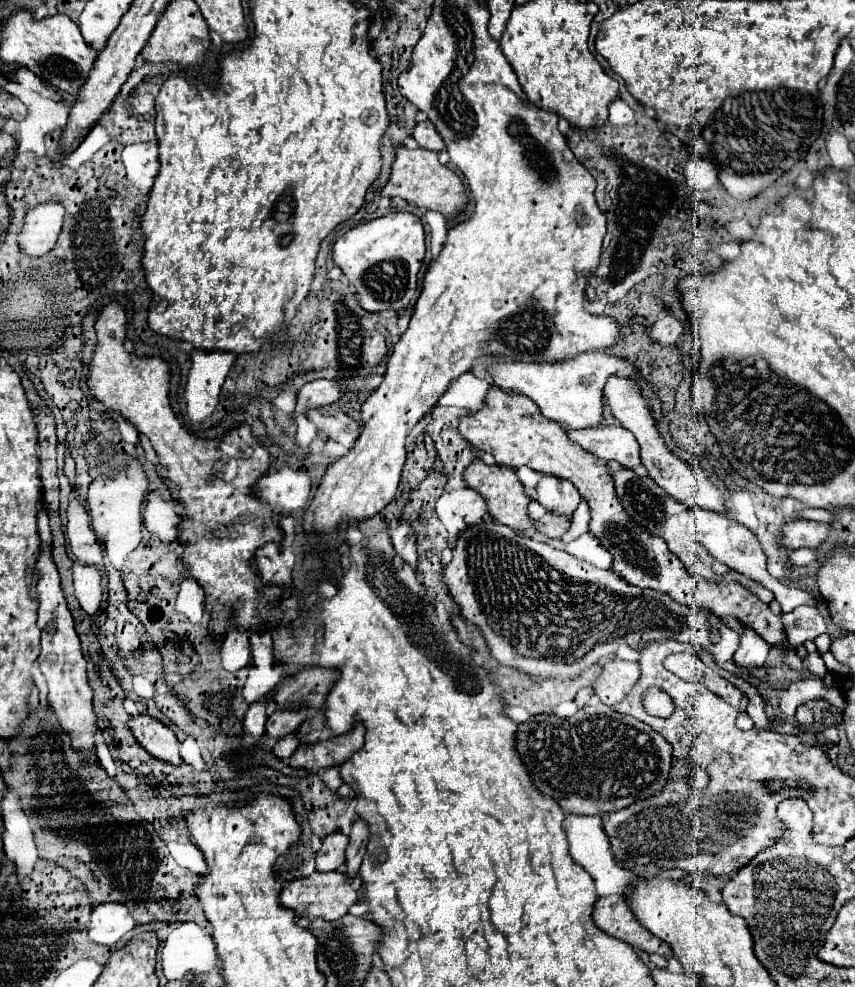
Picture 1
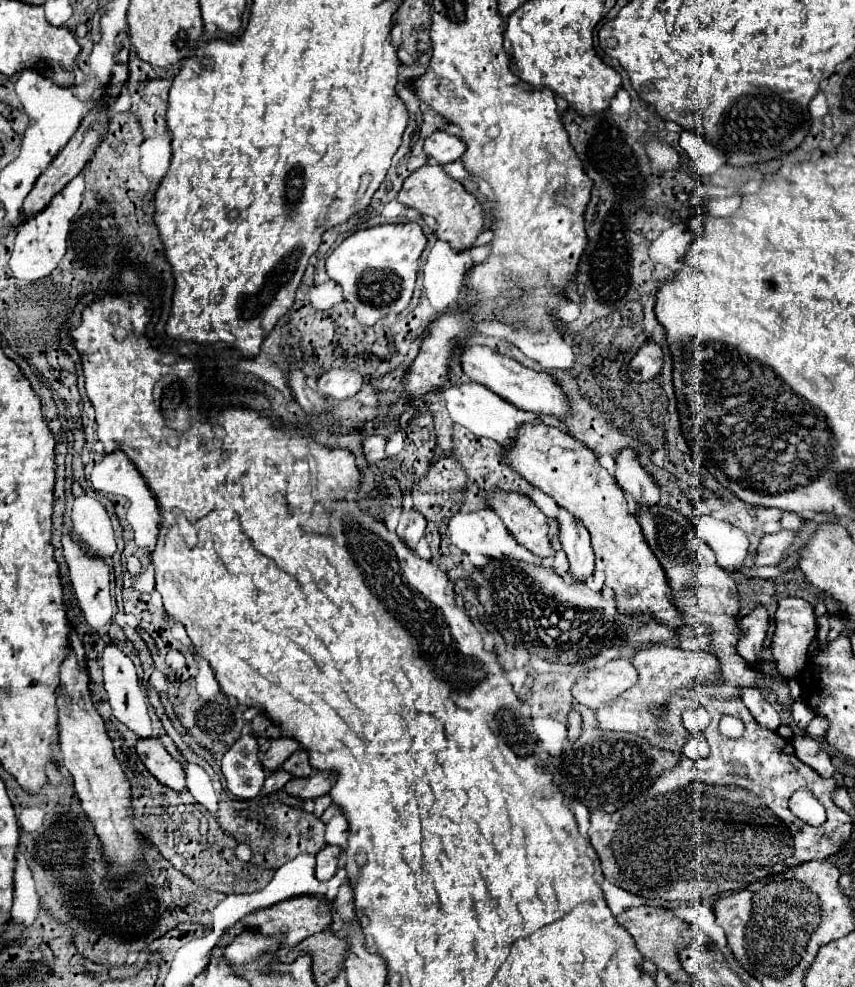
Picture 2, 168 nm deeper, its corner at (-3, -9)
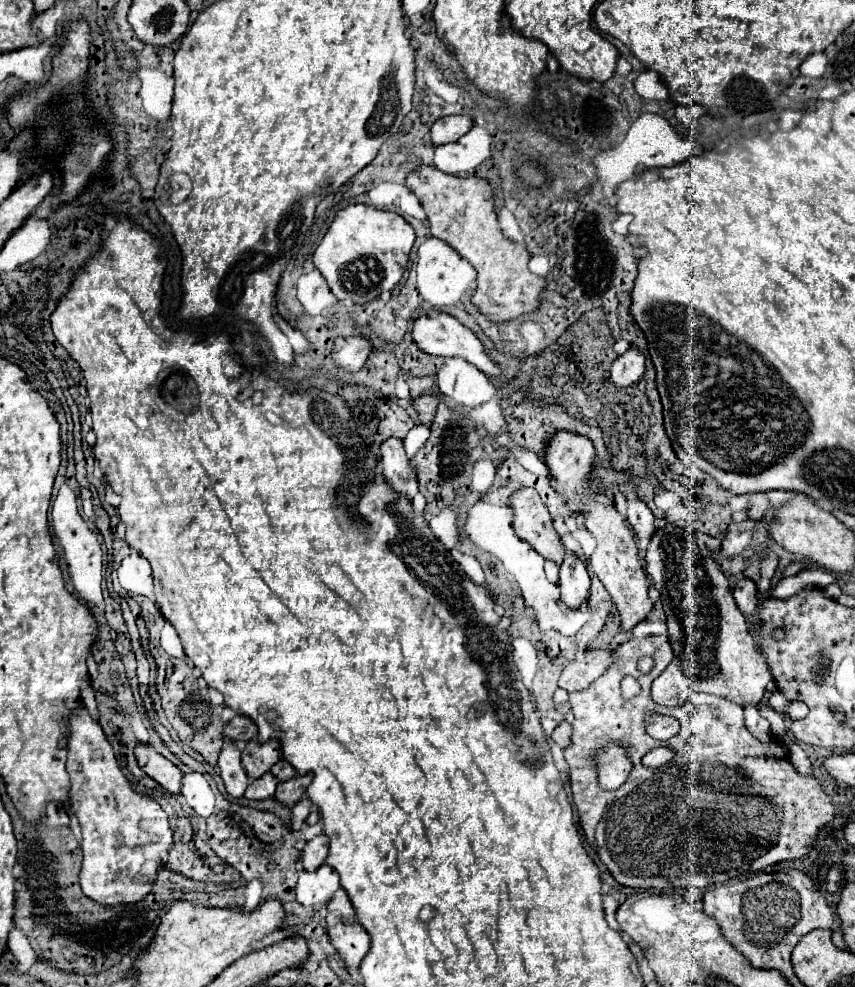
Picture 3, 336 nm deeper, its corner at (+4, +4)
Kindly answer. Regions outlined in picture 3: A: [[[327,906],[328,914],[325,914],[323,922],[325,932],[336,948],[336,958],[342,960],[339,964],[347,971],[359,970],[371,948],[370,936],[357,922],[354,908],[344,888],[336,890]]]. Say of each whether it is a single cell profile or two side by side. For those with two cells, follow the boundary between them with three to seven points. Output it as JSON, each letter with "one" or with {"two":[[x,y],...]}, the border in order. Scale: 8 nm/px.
{"A":"one"}

